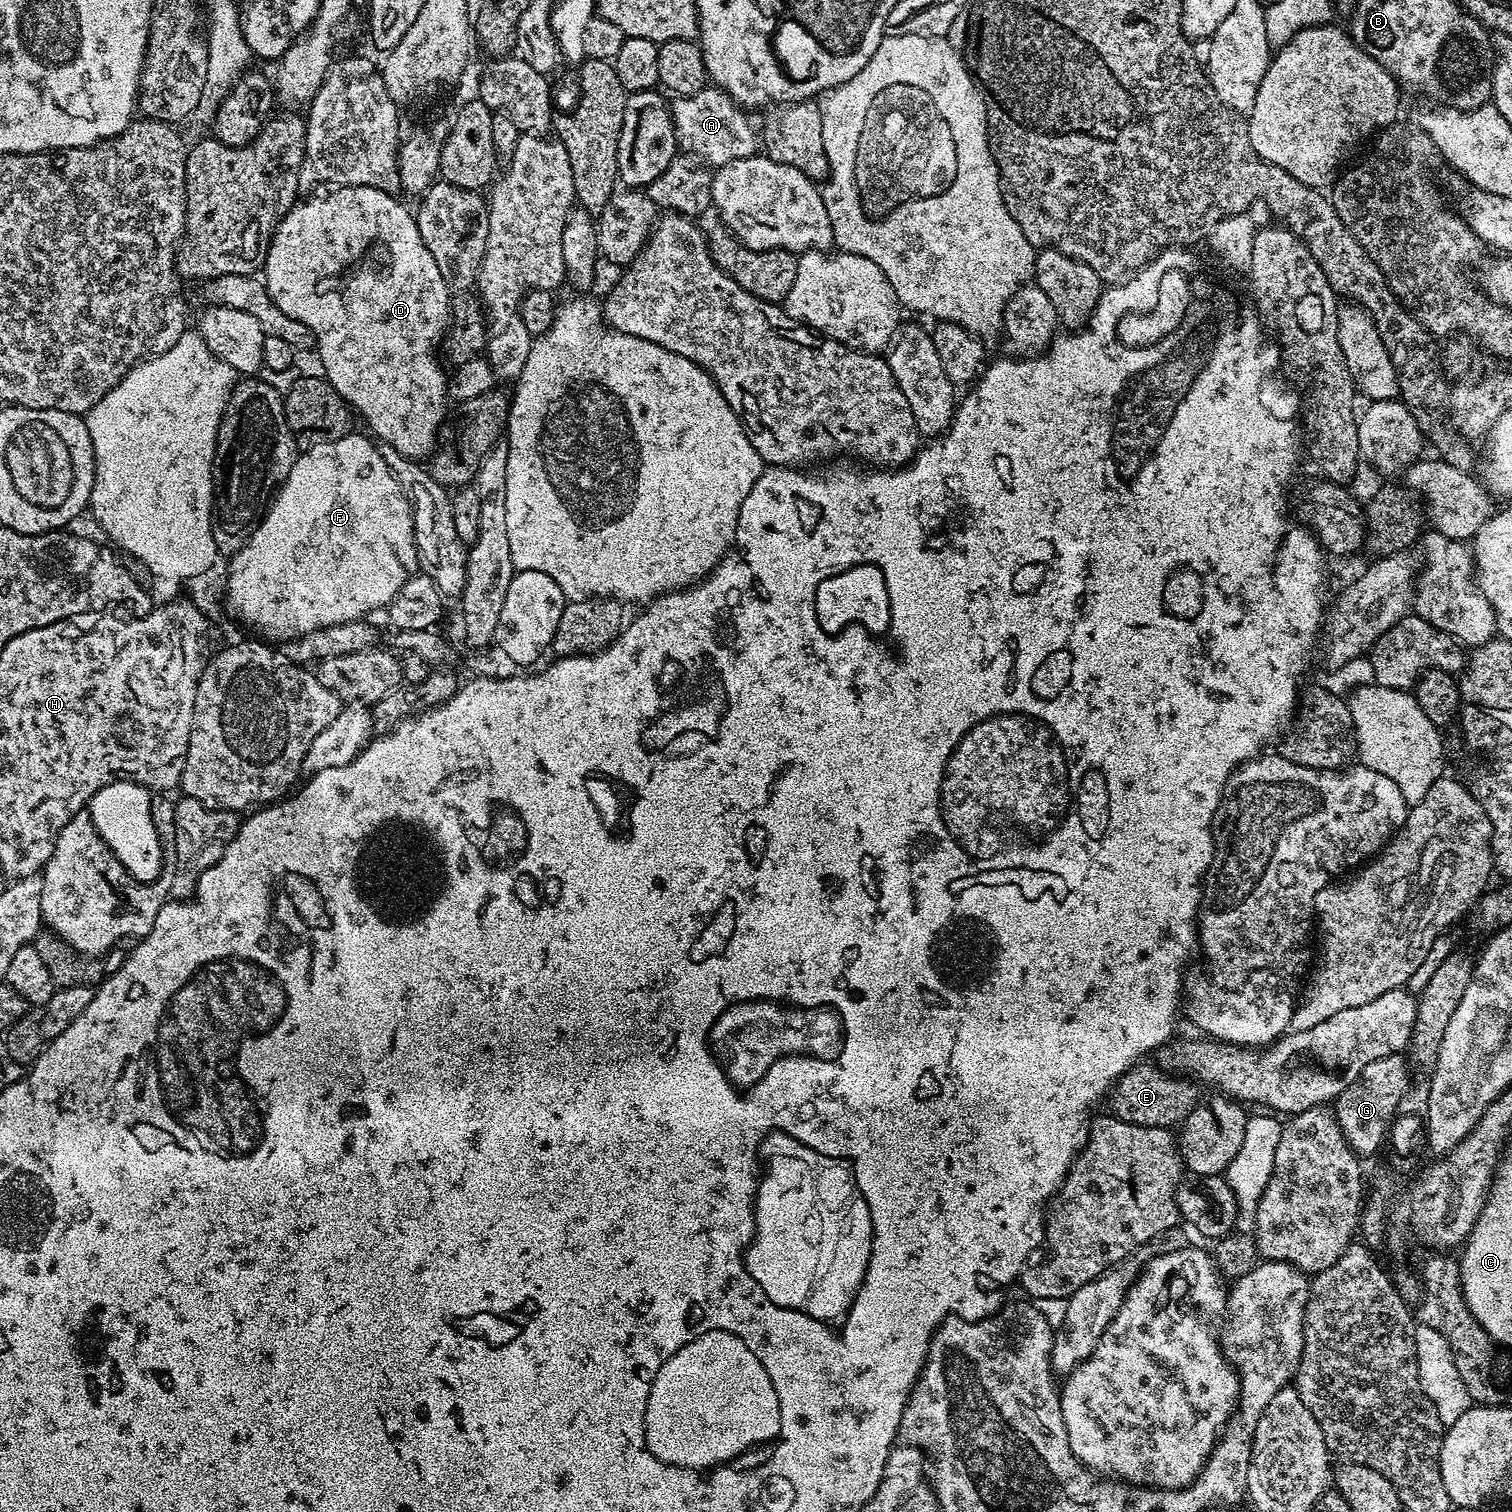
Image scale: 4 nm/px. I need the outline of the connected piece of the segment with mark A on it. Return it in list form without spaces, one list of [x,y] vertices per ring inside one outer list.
[[[707,86],[697,94],[675,97],[670,107],[679,147],[687,153],[697,154],[713,167],[753,156],[759,151],[760,134],[757,127],[755,130],[746,116],[747,111],[724,89]]]

